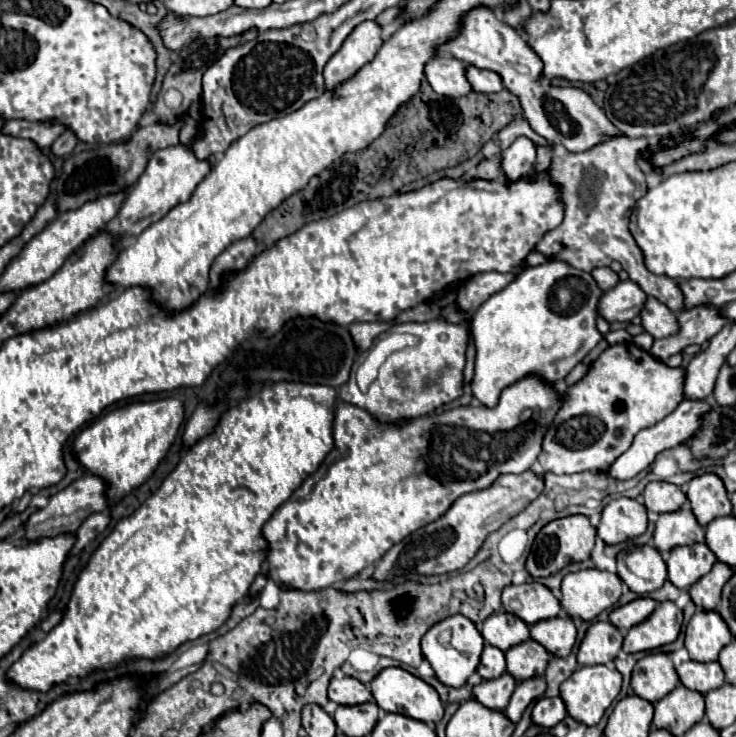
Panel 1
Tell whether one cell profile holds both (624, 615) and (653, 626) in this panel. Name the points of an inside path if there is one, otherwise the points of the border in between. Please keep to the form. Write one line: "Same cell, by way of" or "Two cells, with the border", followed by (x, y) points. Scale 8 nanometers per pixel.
Two cells, with the border (624, 634), (633, 626), (646, 620), (655, 609), (656, 603)

